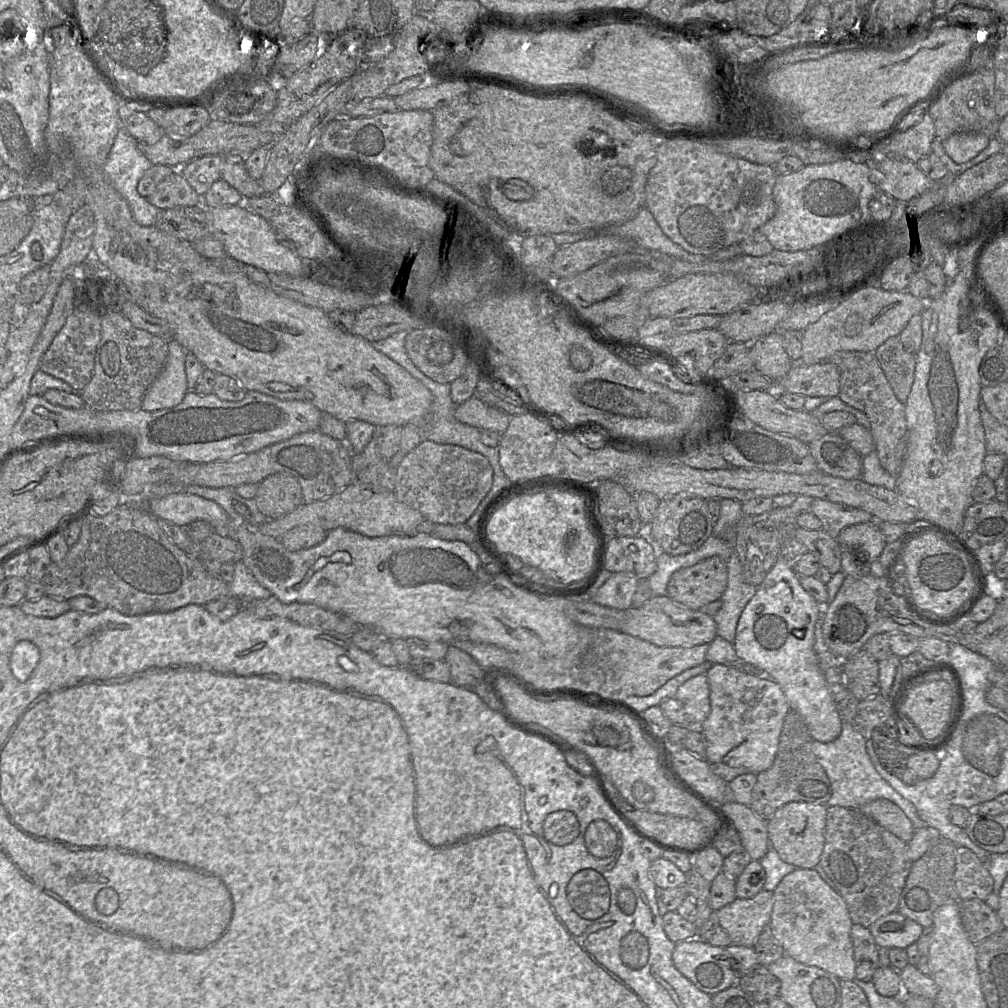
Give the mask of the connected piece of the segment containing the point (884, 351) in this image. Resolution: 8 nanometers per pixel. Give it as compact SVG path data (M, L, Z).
M893 336L875 350L875 355L895 396L905 404L914 382L916 354L904 348L899 336Z

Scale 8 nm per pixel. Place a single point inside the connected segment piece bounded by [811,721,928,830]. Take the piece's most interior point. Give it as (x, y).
(854, 780)

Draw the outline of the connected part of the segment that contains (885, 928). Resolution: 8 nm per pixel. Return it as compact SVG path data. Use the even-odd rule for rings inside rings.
M894 911L877 919L868 928L878 947L905 949L908 945L916 943L924 927Z

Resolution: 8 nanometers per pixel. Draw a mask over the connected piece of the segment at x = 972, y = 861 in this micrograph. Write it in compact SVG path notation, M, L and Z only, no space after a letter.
M958 846L955 852L955 889L960 900L985 900L993 891L994 881L985 864L968 848Z

